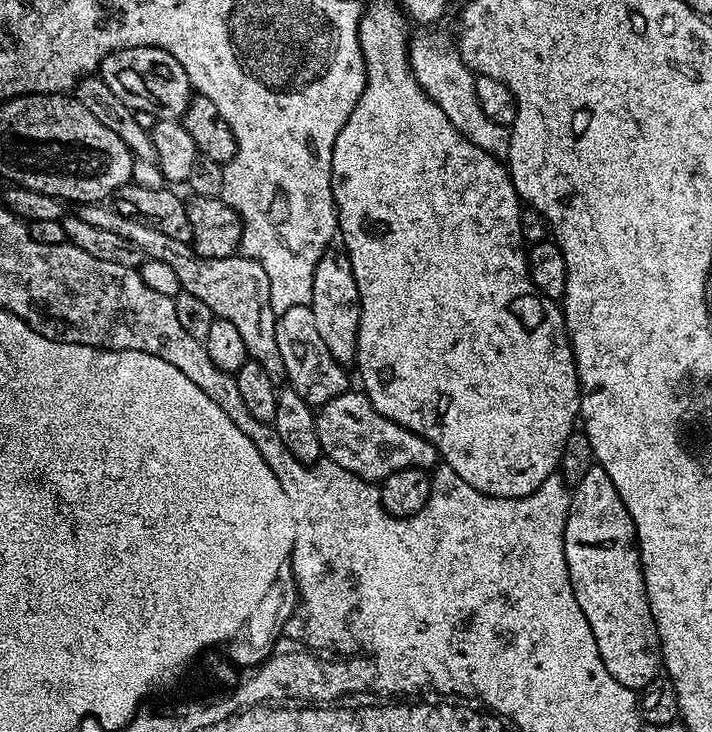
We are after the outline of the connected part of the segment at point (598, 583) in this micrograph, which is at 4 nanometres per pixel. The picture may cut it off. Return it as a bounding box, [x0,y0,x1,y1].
[564,466,662,688]

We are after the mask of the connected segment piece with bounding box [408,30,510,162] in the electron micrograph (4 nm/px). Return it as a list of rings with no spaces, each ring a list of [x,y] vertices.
[[[434,30],[425,31],[428,33],[417,40],[415,37],[408,50],[408,61],[412,64],[412,72],[417,82],[470,143],[486,150],[486,154],[490,154],[496,160],[507,161],[509,129],[503,124],[490,122],[490,118],[482,114],[482,106],[478,106],[476,76],[472,69],[464,65],[460,52],[451,39],[443,40],[432,31]]]

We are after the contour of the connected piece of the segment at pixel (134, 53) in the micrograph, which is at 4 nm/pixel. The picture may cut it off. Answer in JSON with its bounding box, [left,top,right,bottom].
[98,48,194,120]

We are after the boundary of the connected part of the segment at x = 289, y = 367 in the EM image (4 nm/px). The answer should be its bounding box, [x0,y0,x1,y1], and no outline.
[276,304,349,406]

